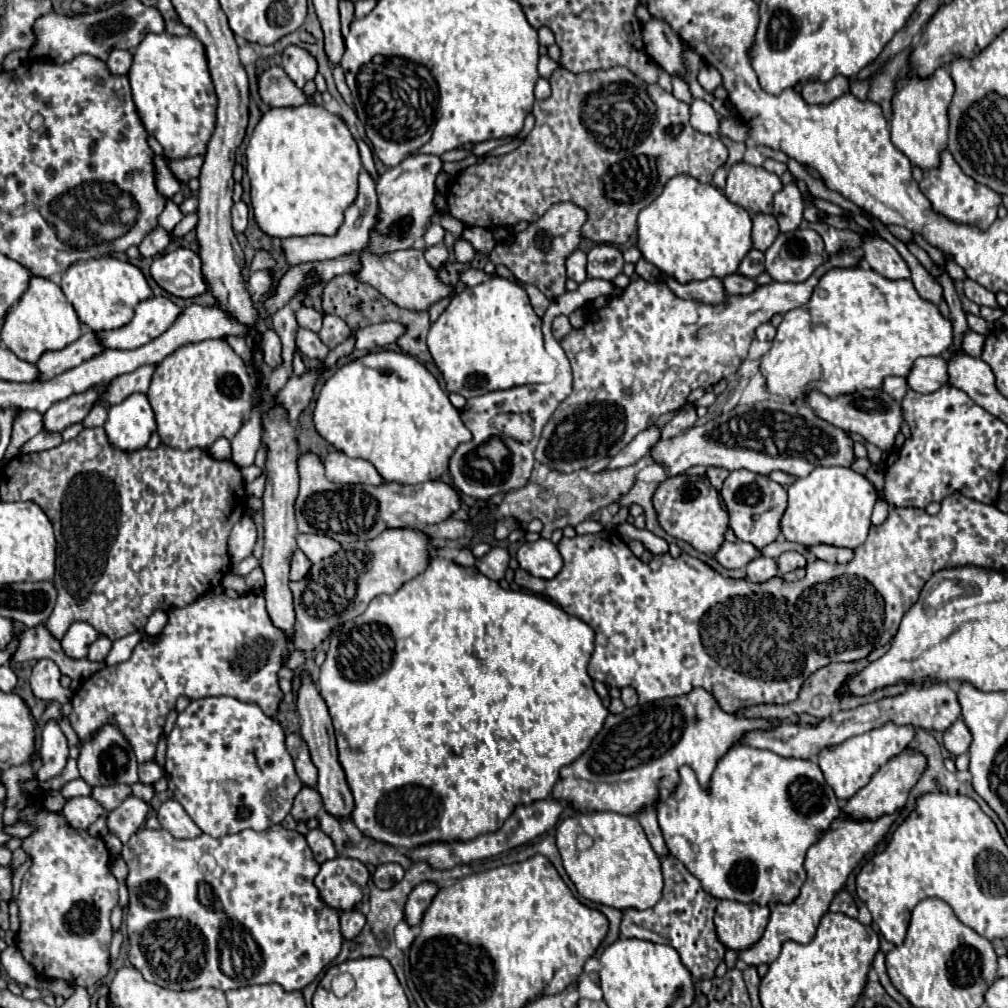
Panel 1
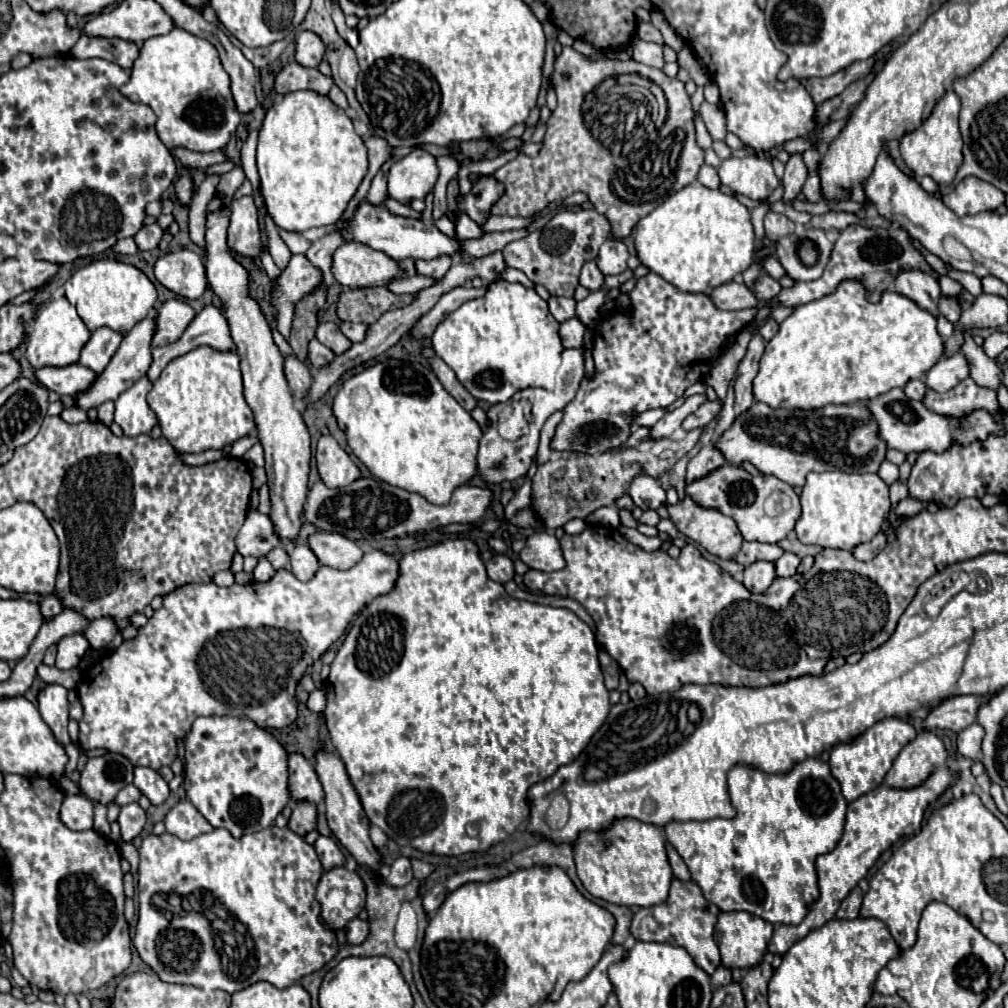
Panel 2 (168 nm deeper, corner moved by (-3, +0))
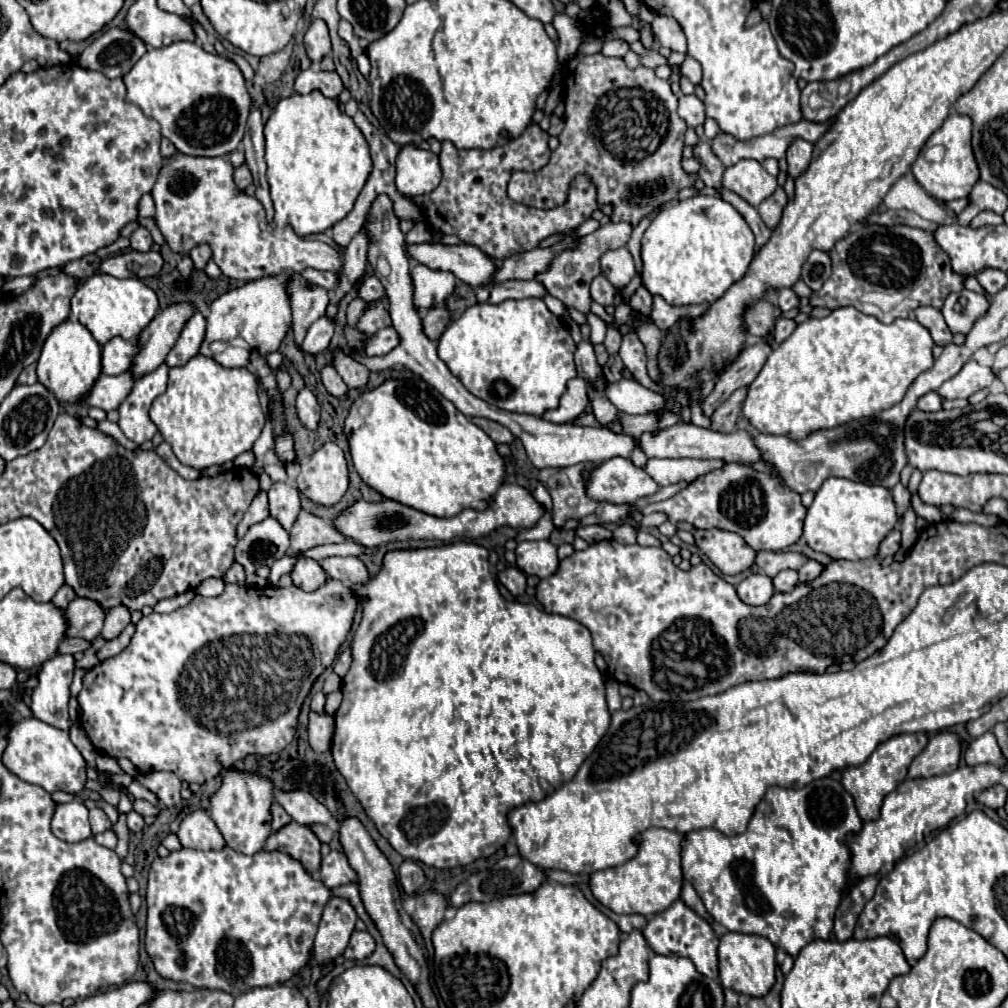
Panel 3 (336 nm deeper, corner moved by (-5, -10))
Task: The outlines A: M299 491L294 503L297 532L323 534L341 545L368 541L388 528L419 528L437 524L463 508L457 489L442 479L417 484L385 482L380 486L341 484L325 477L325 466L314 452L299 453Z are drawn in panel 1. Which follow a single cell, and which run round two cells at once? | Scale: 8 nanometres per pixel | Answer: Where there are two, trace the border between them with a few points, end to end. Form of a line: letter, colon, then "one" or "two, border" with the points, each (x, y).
A: one

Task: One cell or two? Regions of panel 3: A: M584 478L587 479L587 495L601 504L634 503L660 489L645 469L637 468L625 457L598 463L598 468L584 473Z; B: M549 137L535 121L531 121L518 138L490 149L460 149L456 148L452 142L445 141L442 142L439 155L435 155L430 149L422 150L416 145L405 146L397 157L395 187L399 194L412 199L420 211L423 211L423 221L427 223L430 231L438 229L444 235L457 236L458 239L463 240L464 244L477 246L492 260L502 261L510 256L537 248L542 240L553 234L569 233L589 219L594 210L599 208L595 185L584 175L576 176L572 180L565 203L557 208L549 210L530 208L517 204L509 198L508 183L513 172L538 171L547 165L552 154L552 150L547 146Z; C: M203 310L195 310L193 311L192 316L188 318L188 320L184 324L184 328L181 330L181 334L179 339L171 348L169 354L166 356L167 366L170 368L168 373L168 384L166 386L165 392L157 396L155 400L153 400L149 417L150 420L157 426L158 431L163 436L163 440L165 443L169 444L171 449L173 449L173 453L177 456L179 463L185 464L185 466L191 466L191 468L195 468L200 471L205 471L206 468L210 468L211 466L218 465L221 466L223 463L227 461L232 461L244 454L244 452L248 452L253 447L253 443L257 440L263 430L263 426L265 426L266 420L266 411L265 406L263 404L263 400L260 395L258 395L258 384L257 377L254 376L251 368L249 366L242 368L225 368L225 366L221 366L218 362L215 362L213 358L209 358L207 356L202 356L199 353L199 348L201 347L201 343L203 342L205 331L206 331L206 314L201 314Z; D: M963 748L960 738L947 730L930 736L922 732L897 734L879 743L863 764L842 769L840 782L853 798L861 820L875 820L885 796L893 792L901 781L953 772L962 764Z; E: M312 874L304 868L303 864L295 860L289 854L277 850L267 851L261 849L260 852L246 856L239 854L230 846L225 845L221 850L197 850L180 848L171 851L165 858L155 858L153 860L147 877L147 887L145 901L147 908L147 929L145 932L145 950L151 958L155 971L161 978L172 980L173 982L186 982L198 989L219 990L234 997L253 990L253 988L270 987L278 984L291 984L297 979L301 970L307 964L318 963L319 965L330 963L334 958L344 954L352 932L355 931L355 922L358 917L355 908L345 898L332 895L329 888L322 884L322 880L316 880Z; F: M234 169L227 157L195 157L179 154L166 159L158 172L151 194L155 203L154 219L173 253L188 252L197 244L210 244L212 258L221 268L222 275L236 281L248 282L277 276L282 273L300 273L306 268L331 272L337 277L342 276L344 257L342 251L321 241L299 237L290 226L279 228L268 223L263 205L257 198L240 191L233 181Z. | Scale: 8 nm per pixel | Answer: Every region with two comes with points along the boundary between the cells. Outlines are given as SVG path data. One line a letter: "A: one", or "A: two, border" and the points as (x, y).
A: one
B: two, border (438, 155), (441, 171), (440, 181), (428, 193), (416, 195), (412, 199)
C: two, border (198, 353), (182, 365), (170, 368)
D: two, border (929, 736), (926, 746), (908, 765), (906, 778)
E: two, border (332, 895), (322, 909), (317, 931), (314, 935), (311, 950), (314, 962)
F: one

